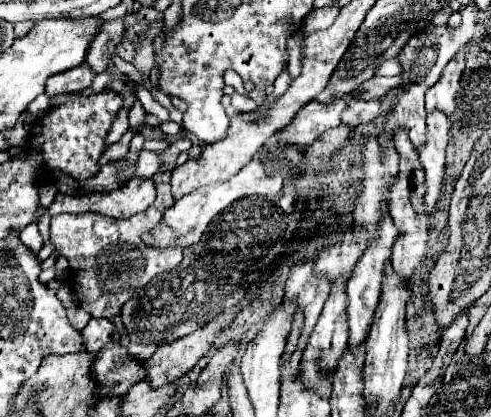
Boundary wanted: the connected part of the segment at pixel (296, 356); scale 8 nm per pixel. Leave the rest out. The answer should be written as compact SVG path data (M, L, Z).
M296 266L290 272L290 278L286 282L286 294L284 300L292 302L296 298L296 312L304 314L304 324L302 324L302 334L298 338L298 348L290 354L290 368L298 368L298 362L302 358L302 350L308 344L308 338L316 326L316 318L320 316L320 310L330 294L330 282L326 278L314 278L312 276L312 266Z

